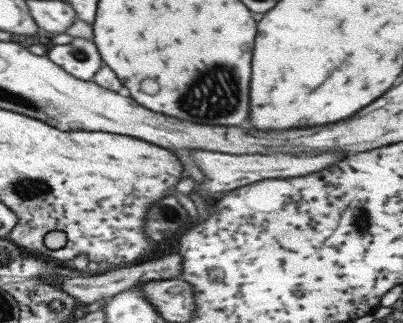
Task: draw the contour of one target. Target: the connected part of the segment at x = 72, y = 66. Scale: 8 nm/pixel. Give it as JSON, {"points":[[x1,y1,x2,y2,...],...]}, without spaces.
{"points":[[72,39,67,45,47,47,46,56,75,79,89,81,104,63,91,41]]}

